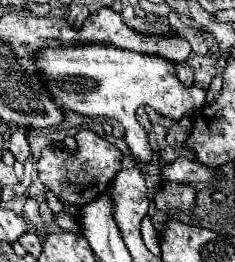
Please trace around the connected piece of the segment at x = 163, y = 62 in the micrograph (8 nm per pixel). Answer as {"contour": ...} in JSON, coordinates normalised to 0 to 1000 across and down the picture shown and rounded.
{"contour":[[[353,172],[353,179],[243,179],[166,202],[166,271],[200,340],[268,416],[302,416],[370,447],[455,447],[498,454],[532,485],[532,538],[566,592],[626,622],[651,592],[630,527],[583,531],[583,408],[643,408],[694,447],[762,469],[796,424],[847,416],[872,393],[881,340],[847,317],[787,324],[736,279],[736,240],[685,210],[574,202],[540,187],[438,179],[438,172]]]}

